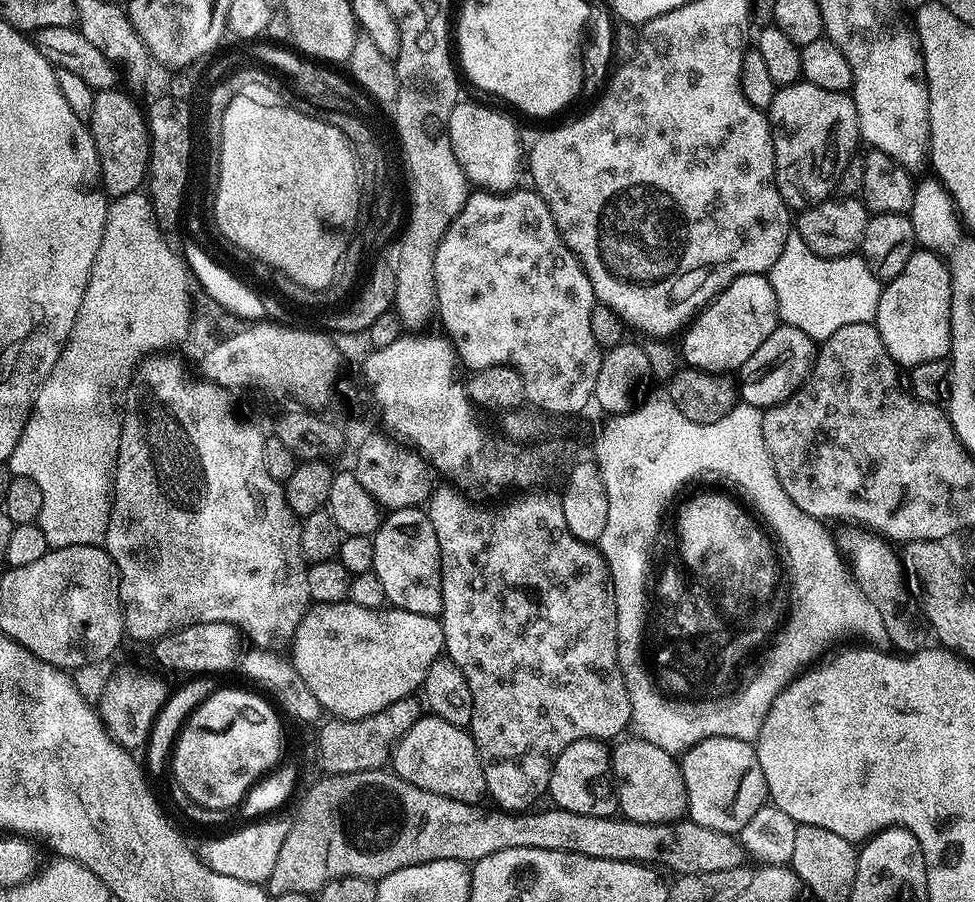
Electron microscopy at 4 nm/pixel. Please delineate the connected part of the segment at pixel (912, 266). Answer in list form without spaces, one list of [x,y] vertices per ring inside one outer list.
[[[927,250],[910,254],[902,274],[881,287],[874,323],[897,365],[910,370],[922,362],[945,359],[952,346],[952,275],[944,257]]]

